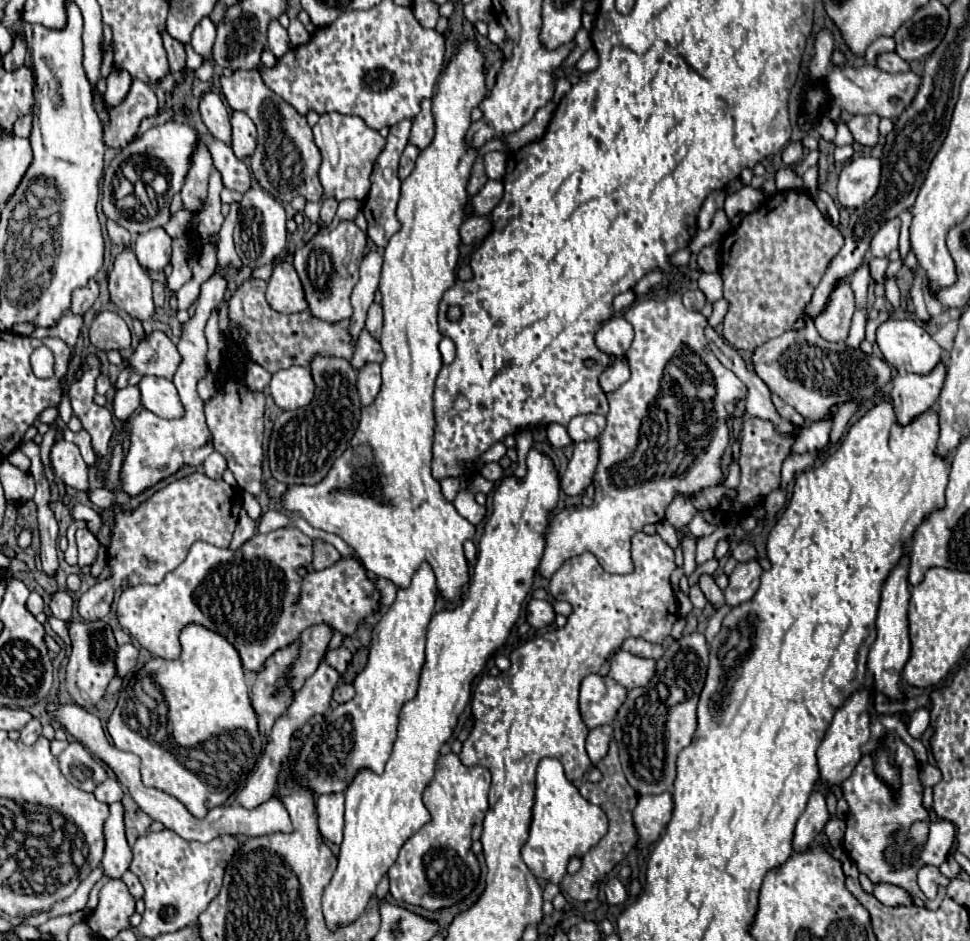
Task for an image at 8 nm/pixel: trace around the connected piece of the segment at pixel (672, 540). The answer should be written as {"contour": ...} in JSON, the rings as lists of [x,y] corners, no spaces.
{"contour":[[[666,519],[656,524],[656,532],[670,547],[673,547],[673,549],[678,547],[676,531]]]}

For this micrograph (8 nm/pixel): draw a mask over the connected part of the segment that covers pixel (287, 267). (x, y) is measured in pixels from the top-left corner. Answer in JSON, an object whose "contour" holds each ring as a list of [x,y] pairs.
{"contour":[[[279,263],[267,281],[267,301],[279,313],[301,313],[305,311],[307,299],[299,275],[291,263]]]}

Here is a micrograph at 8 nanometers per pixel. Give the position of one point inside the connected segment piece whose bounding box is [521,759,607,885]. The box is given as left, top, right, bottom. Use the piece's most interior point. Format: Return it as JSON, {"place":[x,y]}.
{"place":[564,825]}

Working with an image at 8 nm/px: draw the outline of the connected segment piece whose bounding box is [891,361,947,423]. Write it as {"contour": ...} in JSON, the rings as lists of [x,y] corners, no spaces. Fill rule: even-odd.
{"contour":[[[937,363],[937,367],[927,375],[895,375],[893,377],[893,409],[899,423],[911,423],[917,415],[933,407],[939,399],[939,391],[945,379],[945,363]]]}

